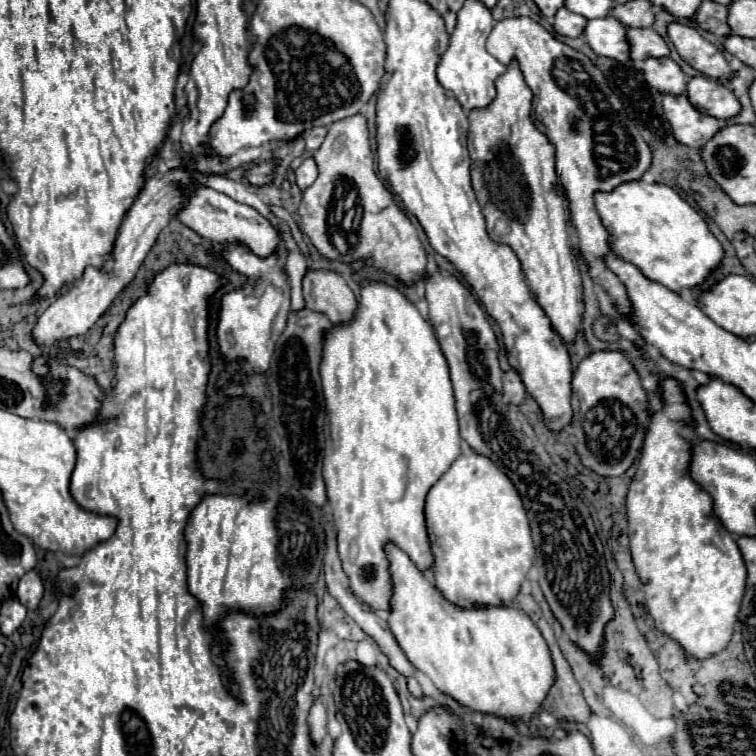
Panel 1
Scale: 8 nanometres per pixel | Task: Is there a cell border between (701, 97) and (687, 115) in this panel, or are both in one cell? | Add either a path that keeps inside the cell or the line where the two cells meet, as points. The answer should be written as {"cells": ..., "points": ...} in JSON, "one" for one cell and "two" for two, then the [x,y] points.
{"cells":"two","points":[[686,93],[691,104],[699,112],[707,116],[727,120]]}

